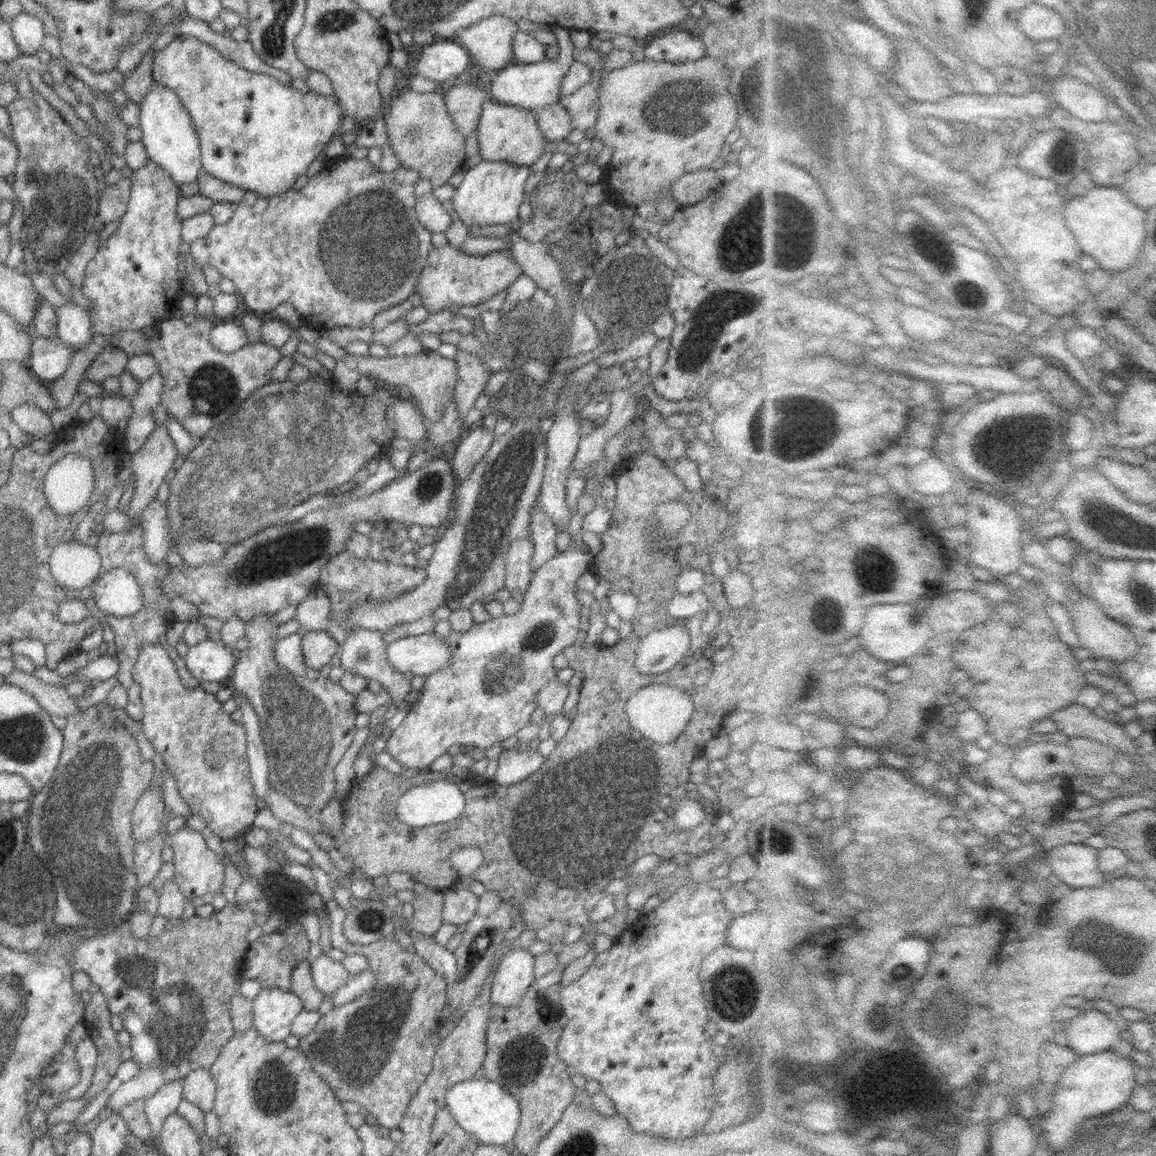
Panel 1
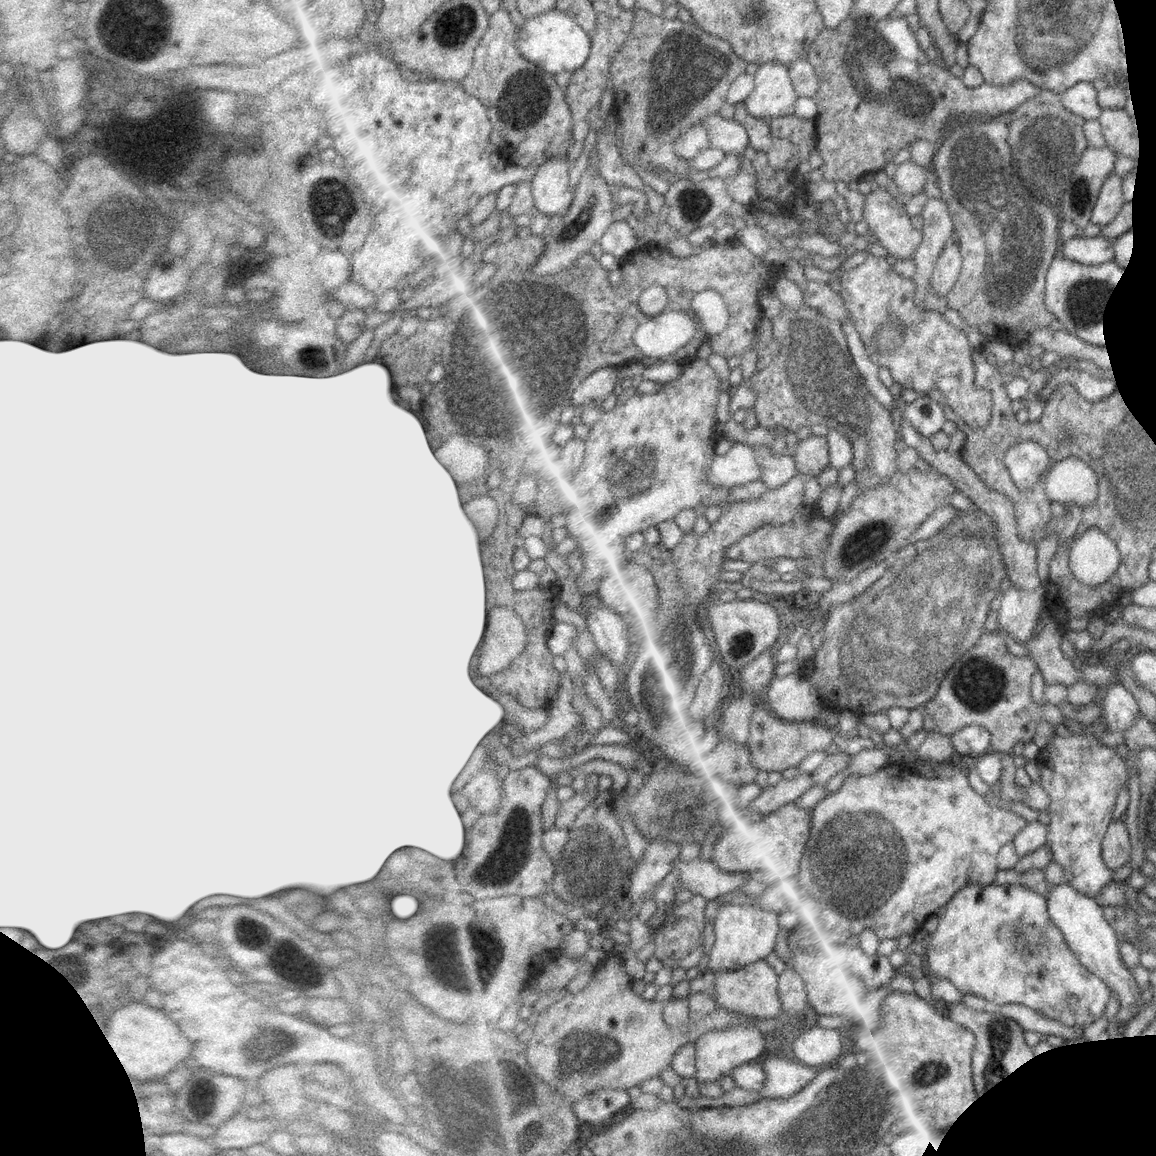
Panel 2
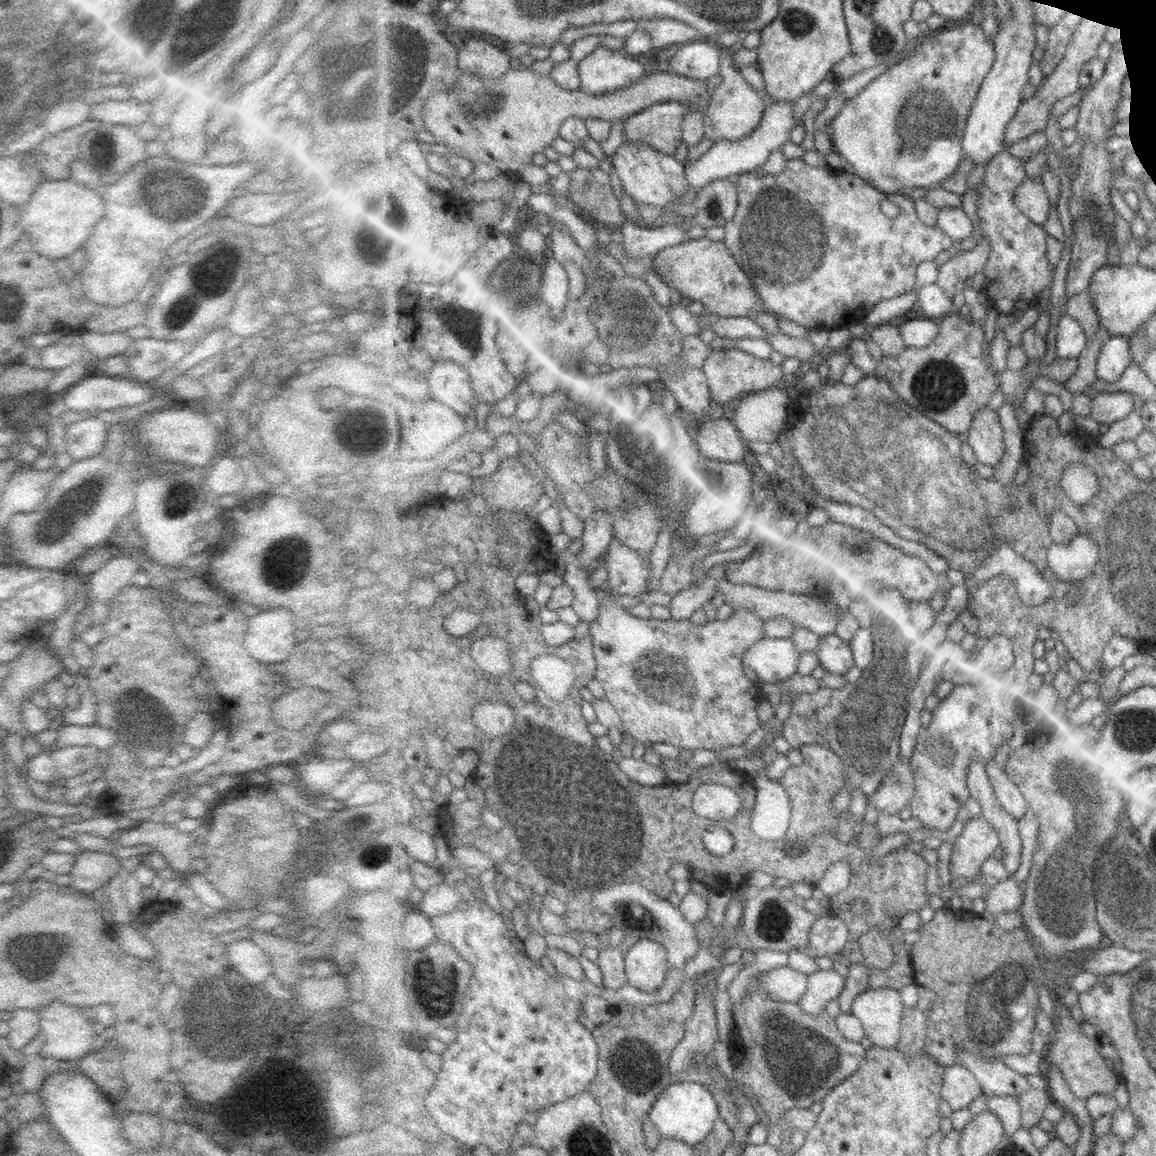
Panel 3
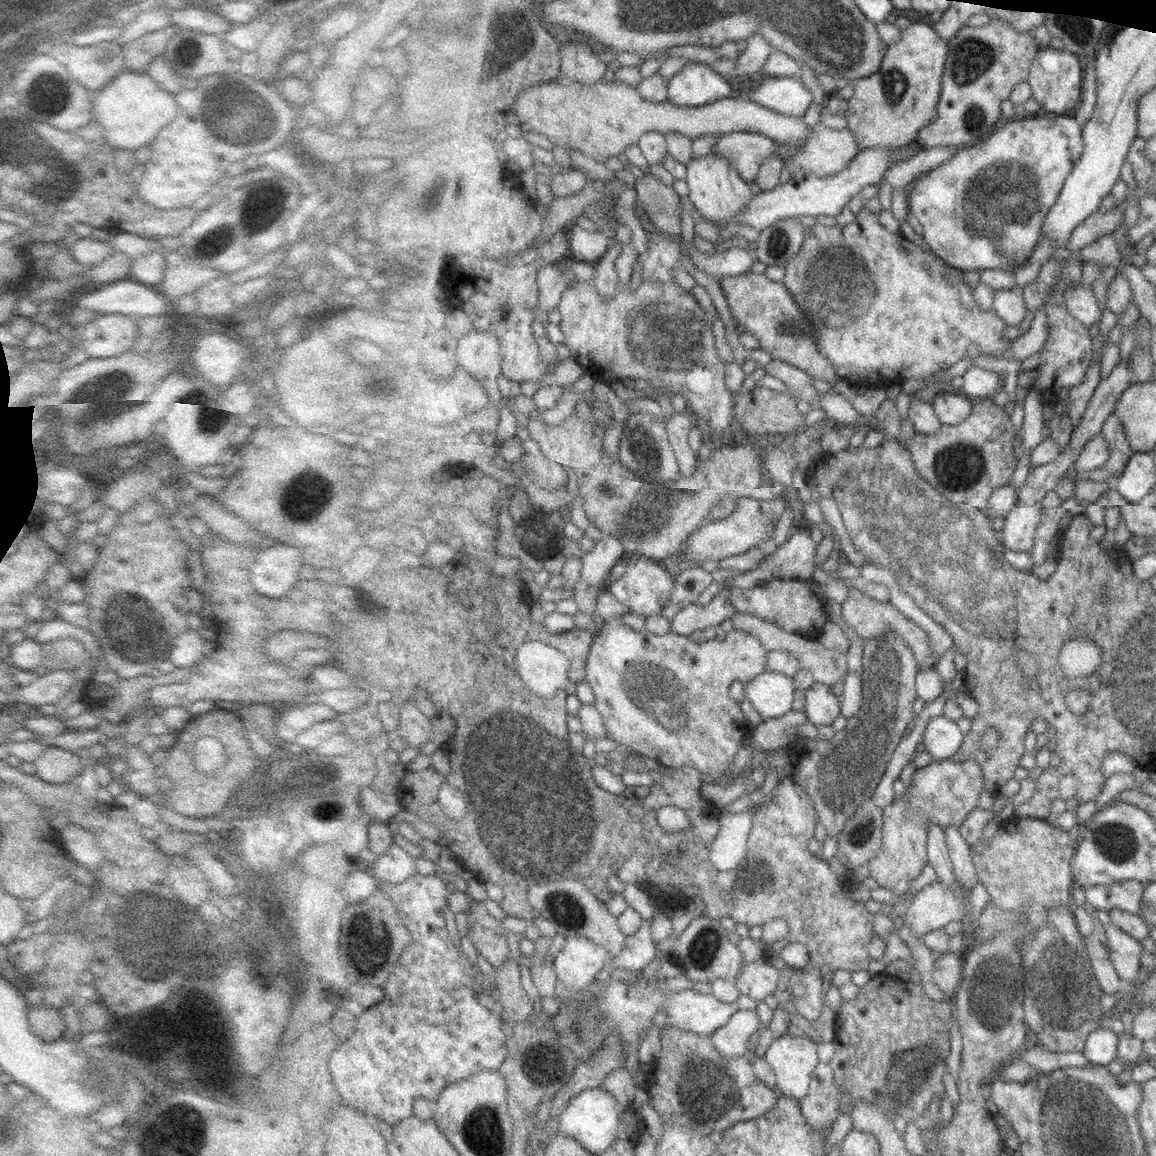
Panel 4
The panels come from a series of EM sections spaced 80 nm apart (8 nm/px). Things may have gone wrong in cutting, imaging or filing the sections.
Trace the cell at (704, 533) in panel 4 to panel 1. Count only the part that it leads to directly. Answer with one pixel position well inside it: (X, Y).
(275, 569)

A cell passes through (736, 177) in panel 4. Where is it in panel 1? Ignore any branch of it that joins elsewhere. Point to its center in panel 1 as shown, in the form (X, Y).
(489, 196)

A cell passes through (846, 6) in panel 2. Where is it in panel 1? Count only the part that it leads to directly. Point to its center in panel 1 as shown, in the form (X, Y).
(197, 1088)

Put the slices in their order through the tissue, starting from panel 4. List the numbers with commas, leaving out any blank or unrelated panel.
4, 3, 2, 1

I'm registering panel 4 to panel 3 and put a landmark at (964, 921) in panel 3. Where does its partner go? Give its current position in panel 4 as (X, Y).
(896, 989)

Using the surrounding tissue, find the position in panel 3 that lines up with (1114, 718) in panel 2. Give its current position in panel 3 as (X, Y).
(1064, 322)

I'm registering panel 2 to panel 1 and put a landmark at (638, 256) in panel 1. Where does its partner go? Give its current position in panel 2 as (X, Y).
(588, 900)

